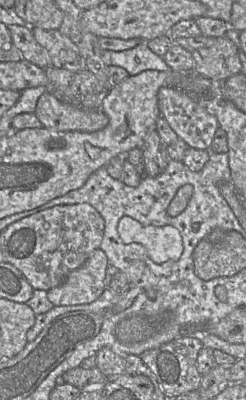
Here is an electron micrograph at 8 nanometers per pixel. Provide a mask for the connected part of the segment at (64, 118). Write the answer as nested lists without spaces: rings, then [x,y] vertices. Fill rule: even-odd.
[[[49,92],[38,100],[34,112],[43,127],[56,131],[96,132],[109,123],[106,113],[97,110],[83,110],[59,101]]]

